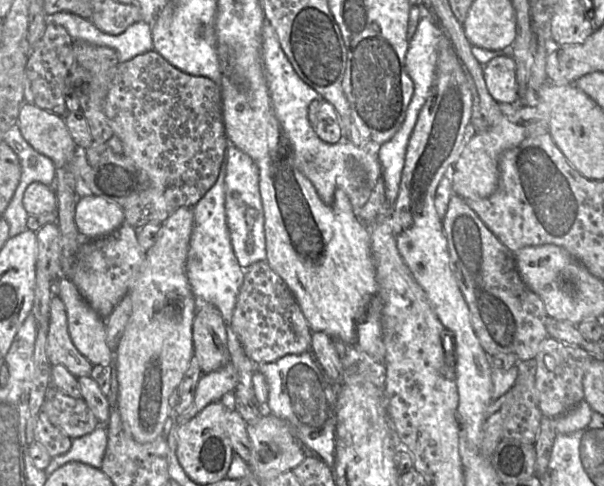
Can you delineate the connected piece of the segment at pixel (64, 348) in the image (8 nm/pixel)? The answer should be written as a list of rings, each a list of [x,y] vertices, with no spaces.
[[[53,295],[47,334],[47,355],[52,365],[63,365],[77,378],[90,376],[93,364],[74,345],[68,329],[66,307]]]

